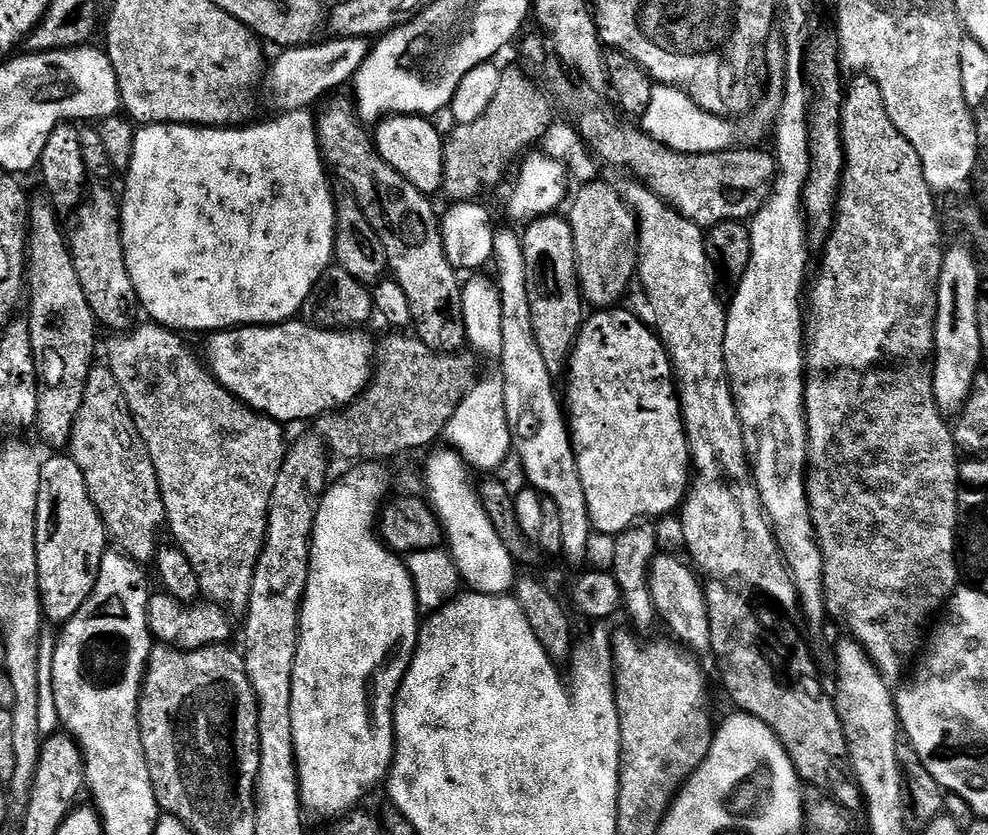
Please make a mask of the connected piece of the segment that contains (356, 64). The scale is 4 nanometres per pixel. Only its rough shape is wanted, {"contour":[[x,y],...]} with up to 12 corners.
{"contour":[[365,38],[283,49],[267,69],[285,113],[299,113],[346,80]]}

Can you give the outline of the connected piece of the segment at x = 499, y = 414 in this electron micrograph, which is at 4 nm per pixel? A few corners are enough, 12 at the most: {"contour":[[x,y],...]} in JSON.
{"contour":[[477,379],[442,433],[471,471],[513,449],[504,380]]}

